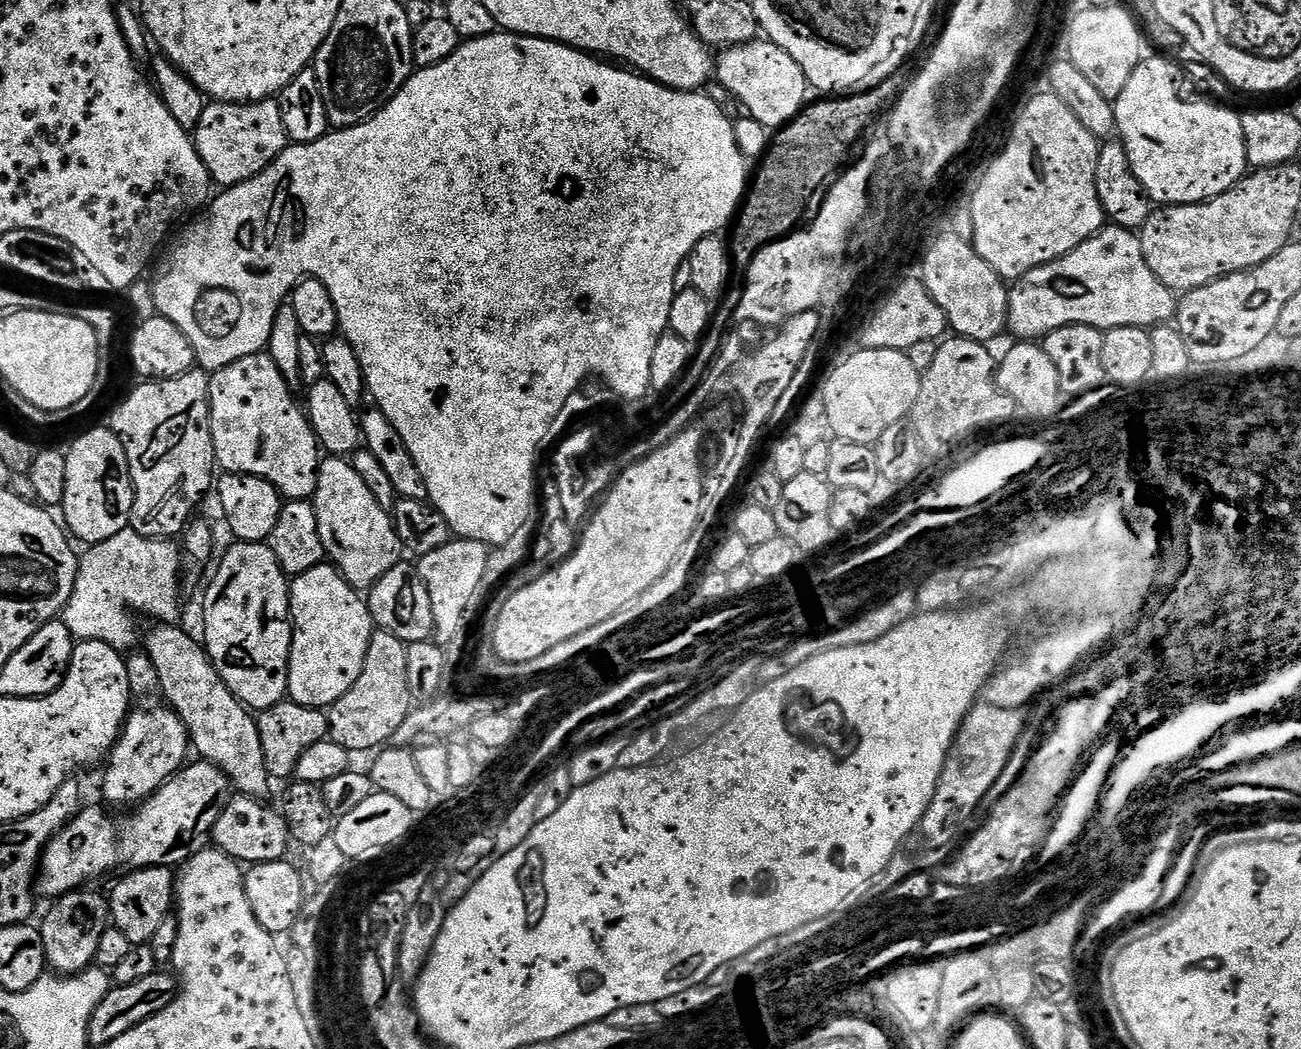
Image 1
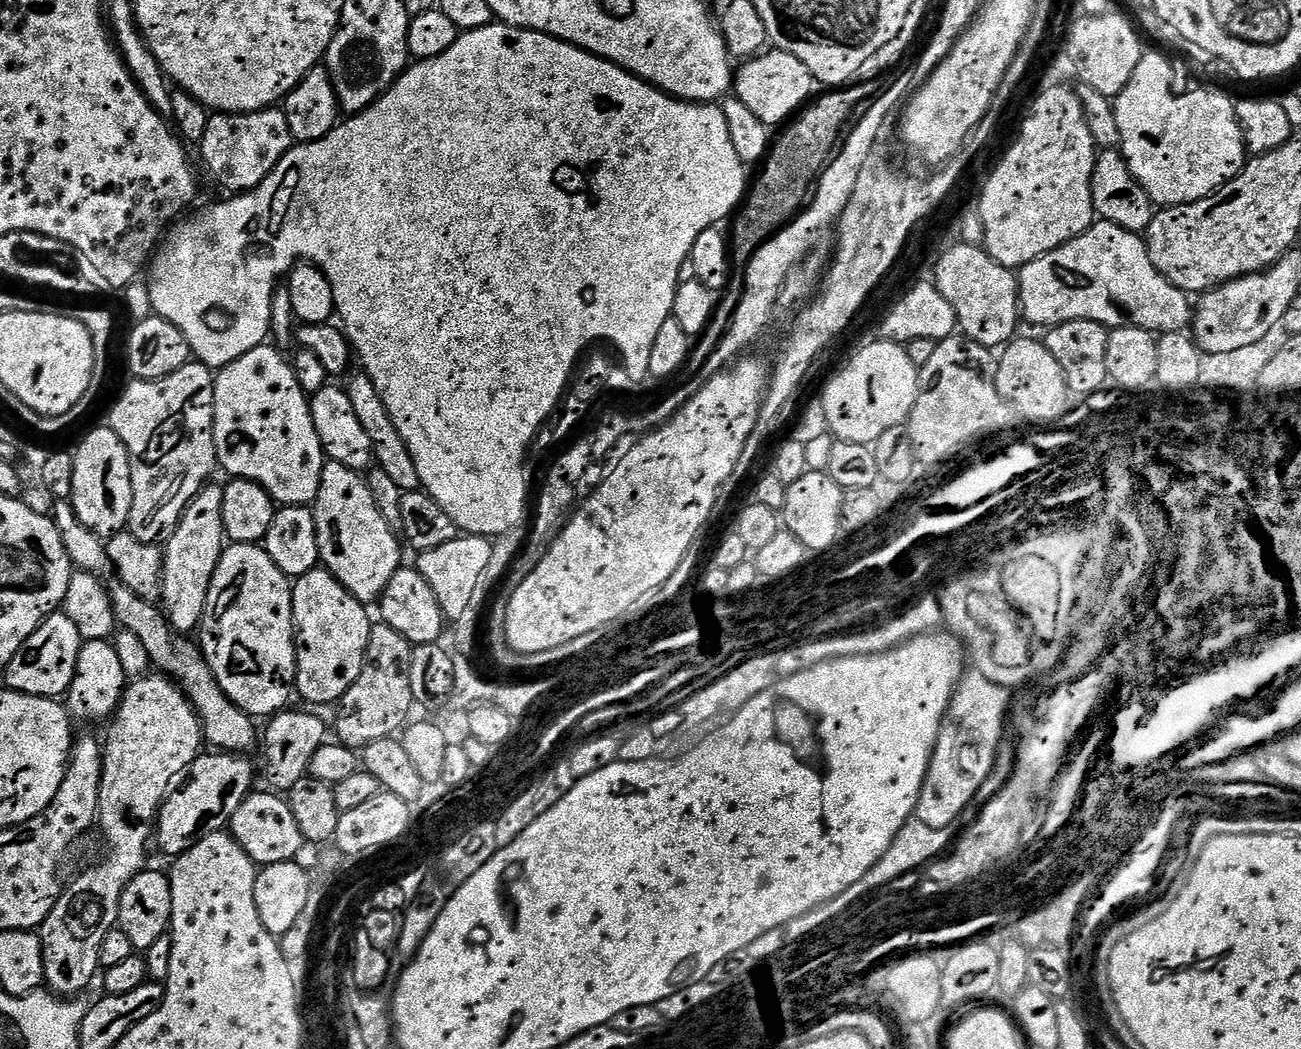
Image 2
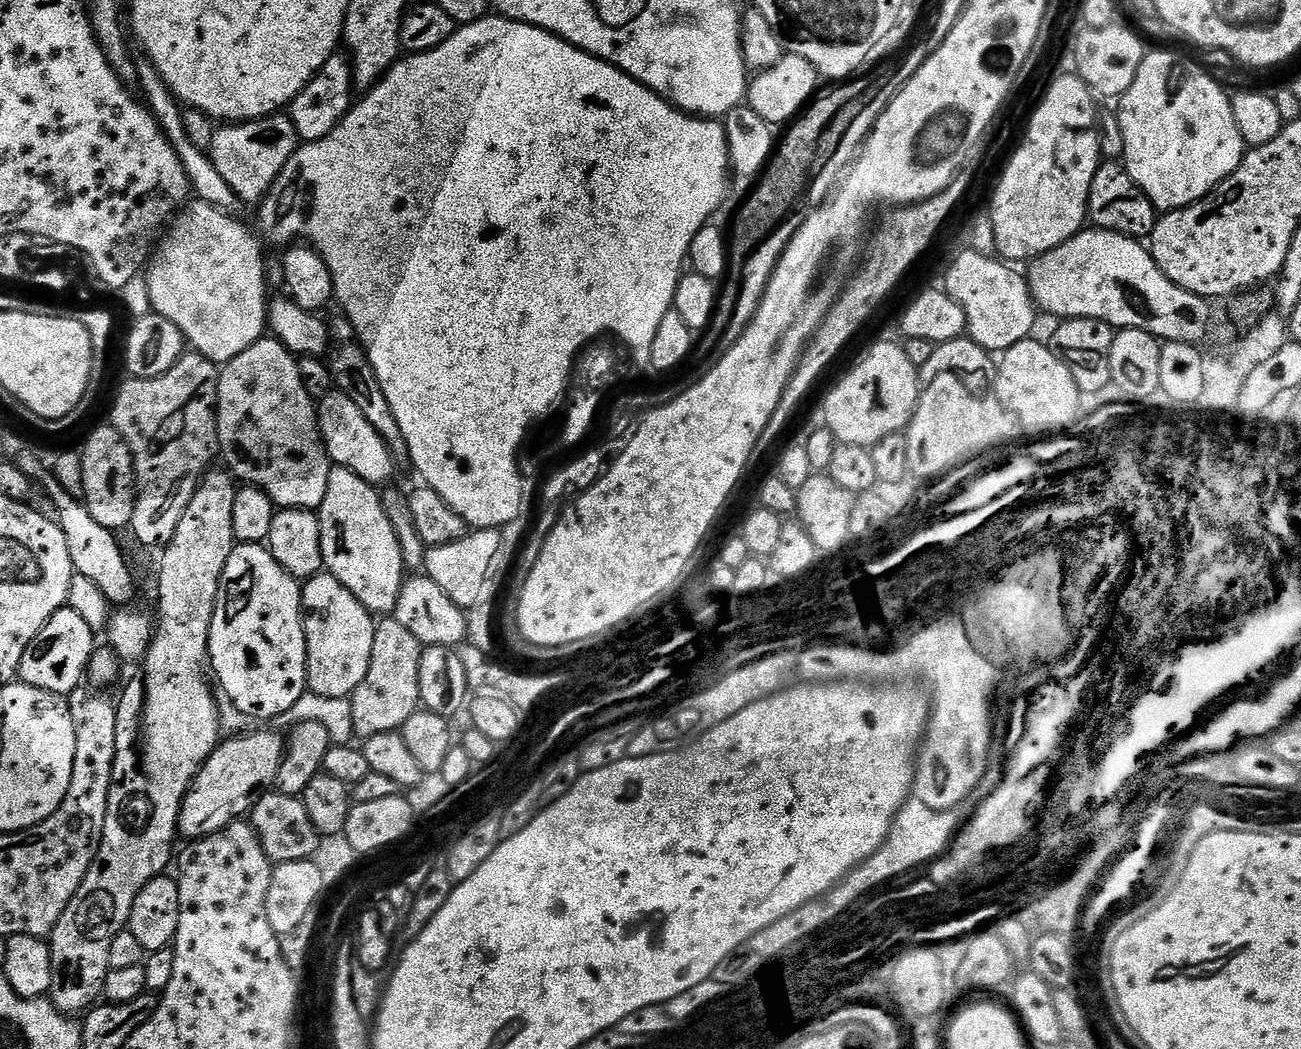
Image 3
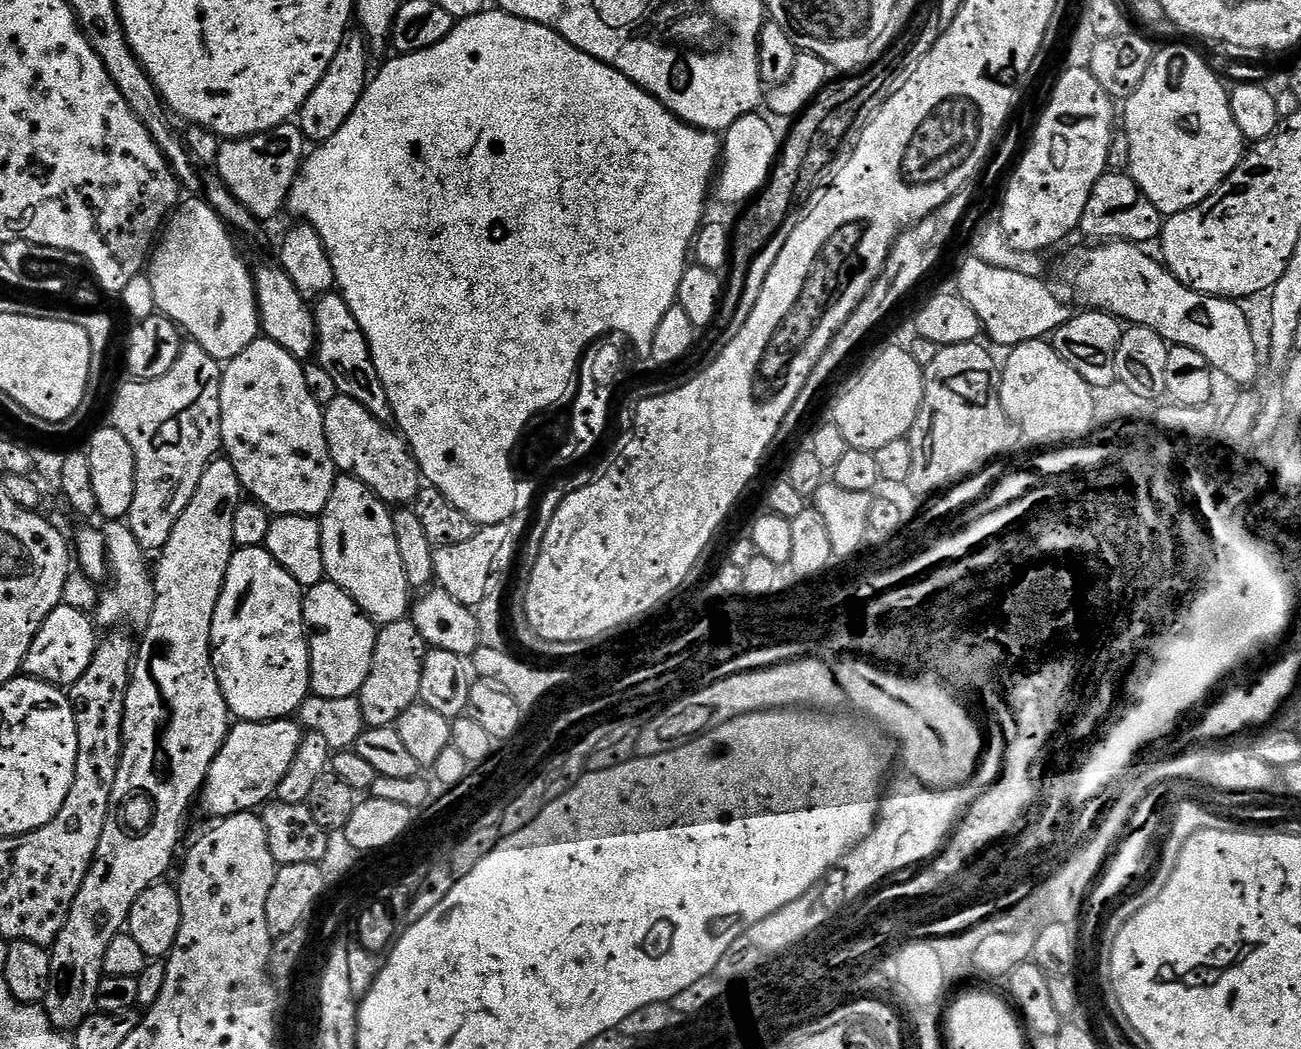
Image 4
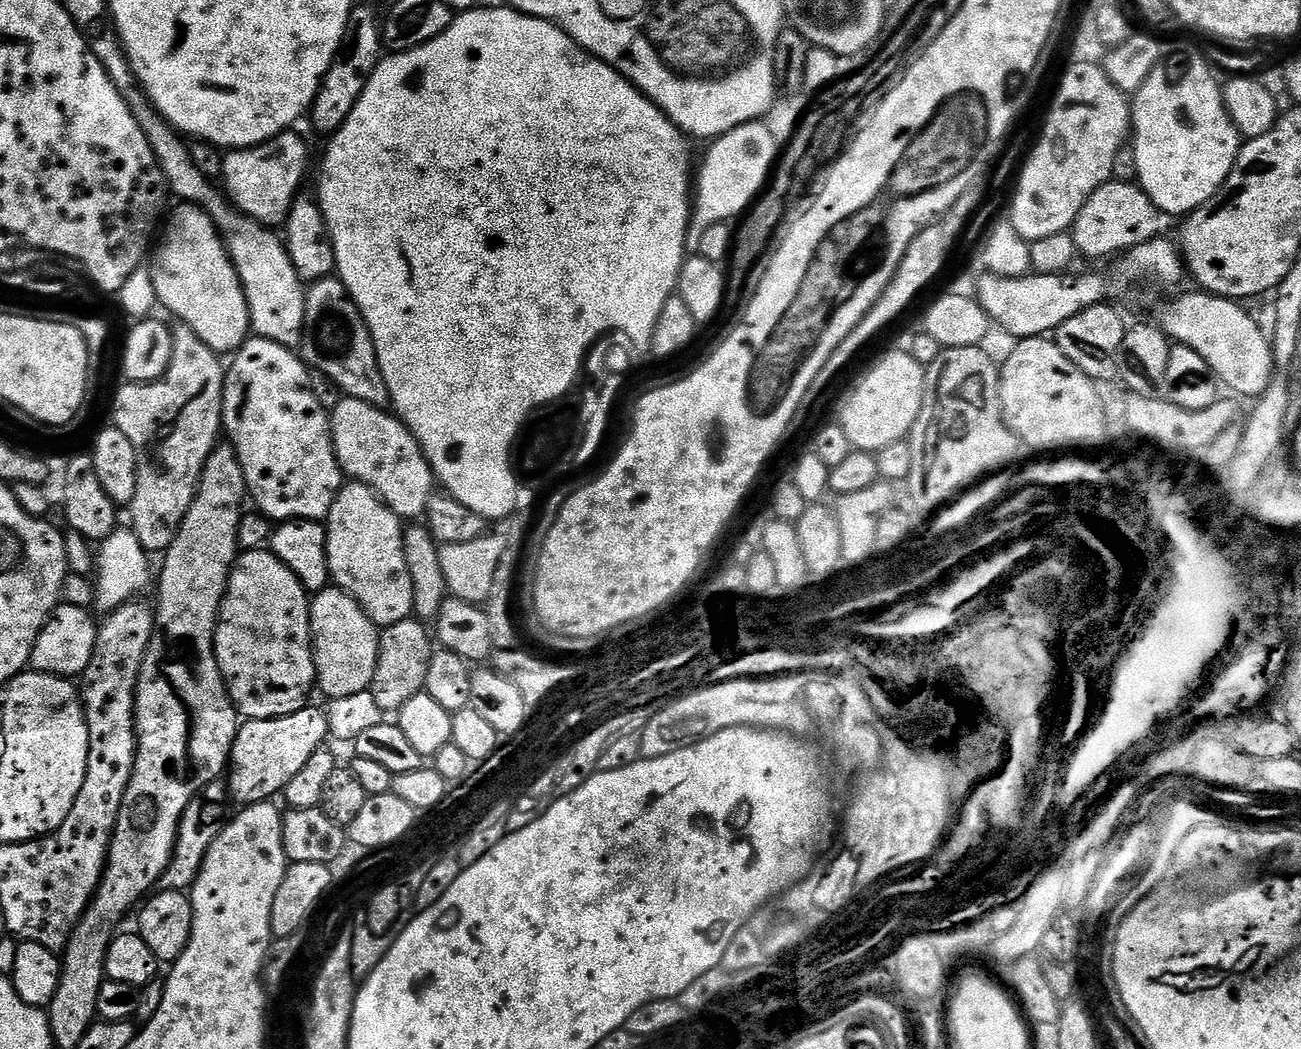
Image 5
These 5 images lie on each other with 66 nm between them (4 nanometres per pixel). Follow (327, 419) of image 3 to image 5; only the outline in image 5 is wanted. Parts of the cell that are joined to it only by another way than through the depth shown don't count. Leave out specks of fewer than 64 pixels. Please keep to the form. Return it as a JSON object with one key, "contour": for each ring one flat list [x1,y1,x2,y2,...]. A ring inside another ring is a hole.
{"contour":[[342,398,338,406,331,409,330,423,332,425,332,445,336,451,336,461,340,464,341,473,355,483,365,484,367,488,371,488,397,516,405,521,412,522,423,517,428,500,434,491,432,468,419,442,414,438,414,434,401,422,399,416,391,411,376,408,370,402]]}

